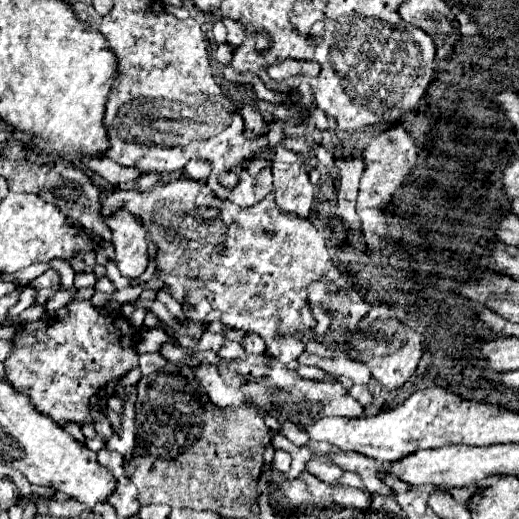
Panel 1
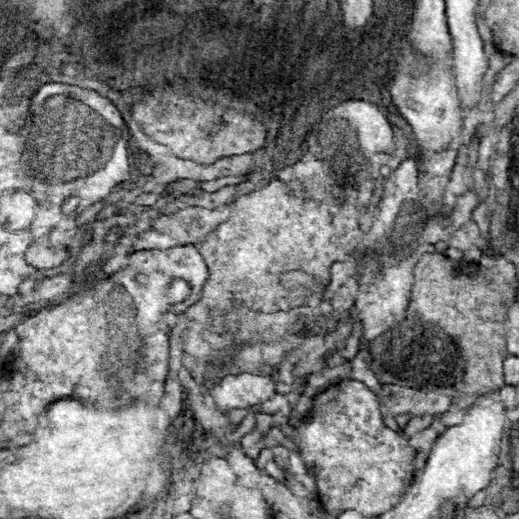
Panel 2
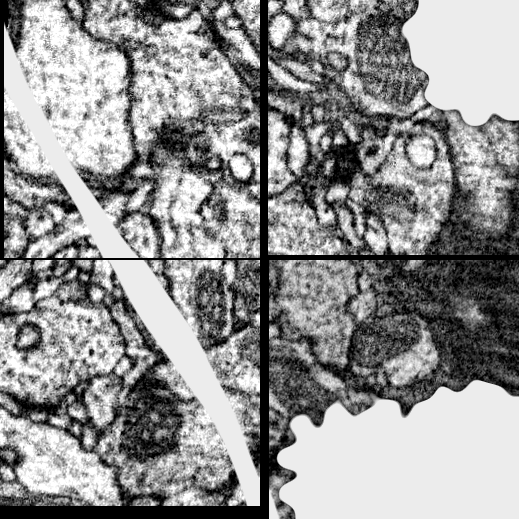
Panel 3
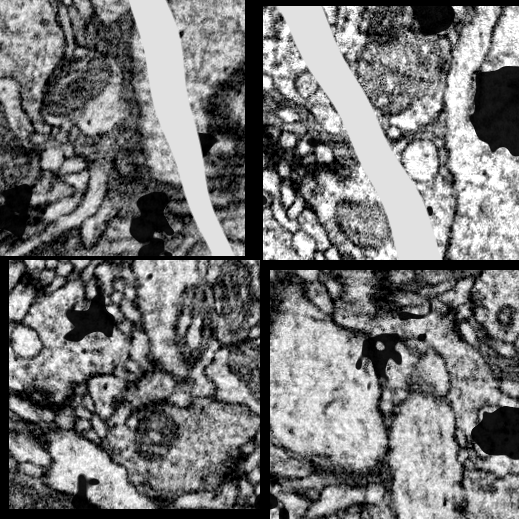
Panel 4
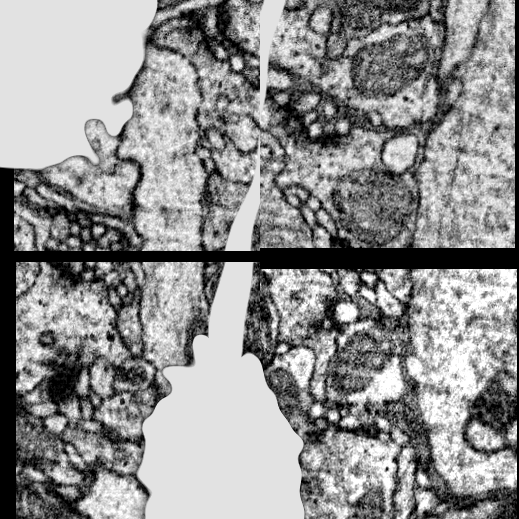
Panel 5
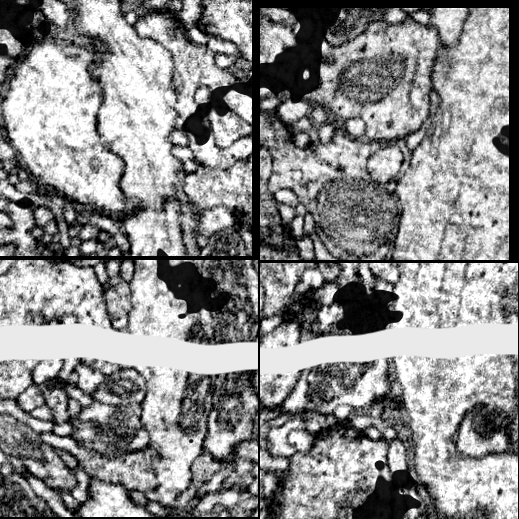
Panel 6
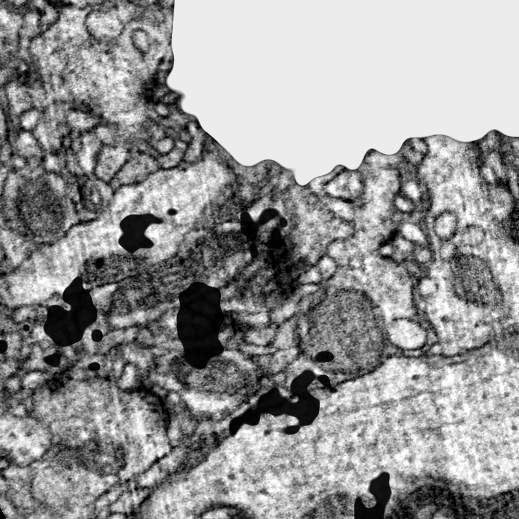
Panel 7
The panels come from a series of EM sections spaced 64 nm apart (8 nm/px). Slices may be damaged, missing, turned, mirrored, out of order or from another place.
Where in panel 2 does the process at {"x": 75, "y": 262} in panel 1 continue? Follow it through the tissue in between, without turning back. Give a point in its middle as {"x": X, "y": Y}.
{"x": 254, "y": 439}

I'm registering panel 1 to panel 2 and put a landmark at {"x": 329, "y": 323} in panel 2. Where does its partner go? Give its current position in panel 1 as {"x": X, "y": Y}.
{"x": 197, "y": 330}

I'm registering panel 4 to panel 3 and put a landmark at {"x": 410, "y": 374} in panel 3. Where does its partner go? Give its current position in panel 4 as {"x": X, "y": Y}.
{"x": 104, "y": 121}

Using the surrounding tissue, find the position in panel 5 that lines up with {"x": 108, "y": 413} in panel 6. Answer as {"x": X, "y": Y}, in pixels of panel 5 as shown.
{"x": 116, "y": 406}

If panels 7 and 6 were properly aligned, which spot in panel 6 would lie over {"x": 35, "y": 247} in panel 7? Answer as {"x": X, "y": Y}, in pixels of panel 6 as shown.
{"x": 141, "y": 459}

